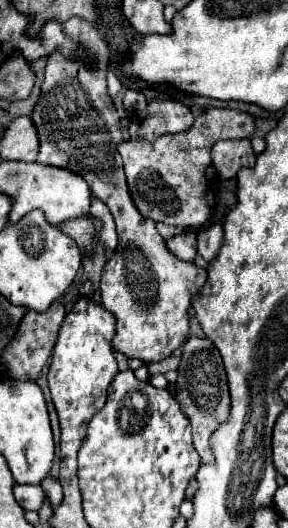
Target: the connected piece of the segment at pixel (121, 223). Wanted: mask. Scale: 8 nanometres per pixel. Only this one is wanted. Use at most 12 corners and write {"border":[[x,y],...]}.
{"border":[[108,45],[48,57],[38,163],[78,173],[118,247],[100,281],[112,345],[162,361],[190,333],[206,269],[136,209],[106,89]]}

